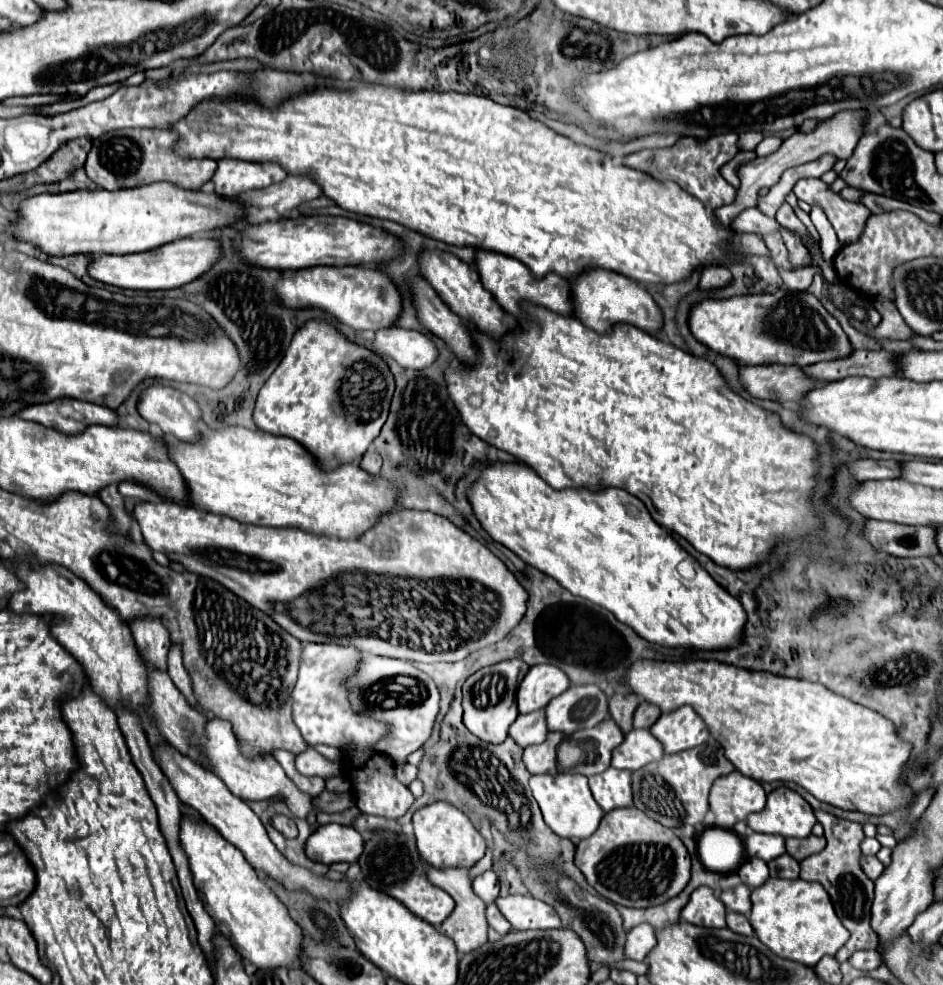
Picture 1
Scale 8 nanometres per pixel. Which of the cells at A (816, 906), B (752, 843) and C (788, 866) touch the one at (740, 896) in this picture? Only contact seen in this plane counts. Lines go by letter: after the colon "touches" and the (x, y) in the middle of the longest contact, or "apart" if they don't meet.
A: touches (750, 903)
B: apart
C: apart

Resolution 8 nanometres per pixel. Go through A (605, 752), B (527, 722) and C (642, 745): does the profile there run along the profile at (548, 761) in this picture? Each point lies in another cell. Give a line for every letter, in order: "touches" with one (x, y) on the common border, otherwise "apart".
A: touches (557, 754)
B: touches (537, 743)
C: apart

